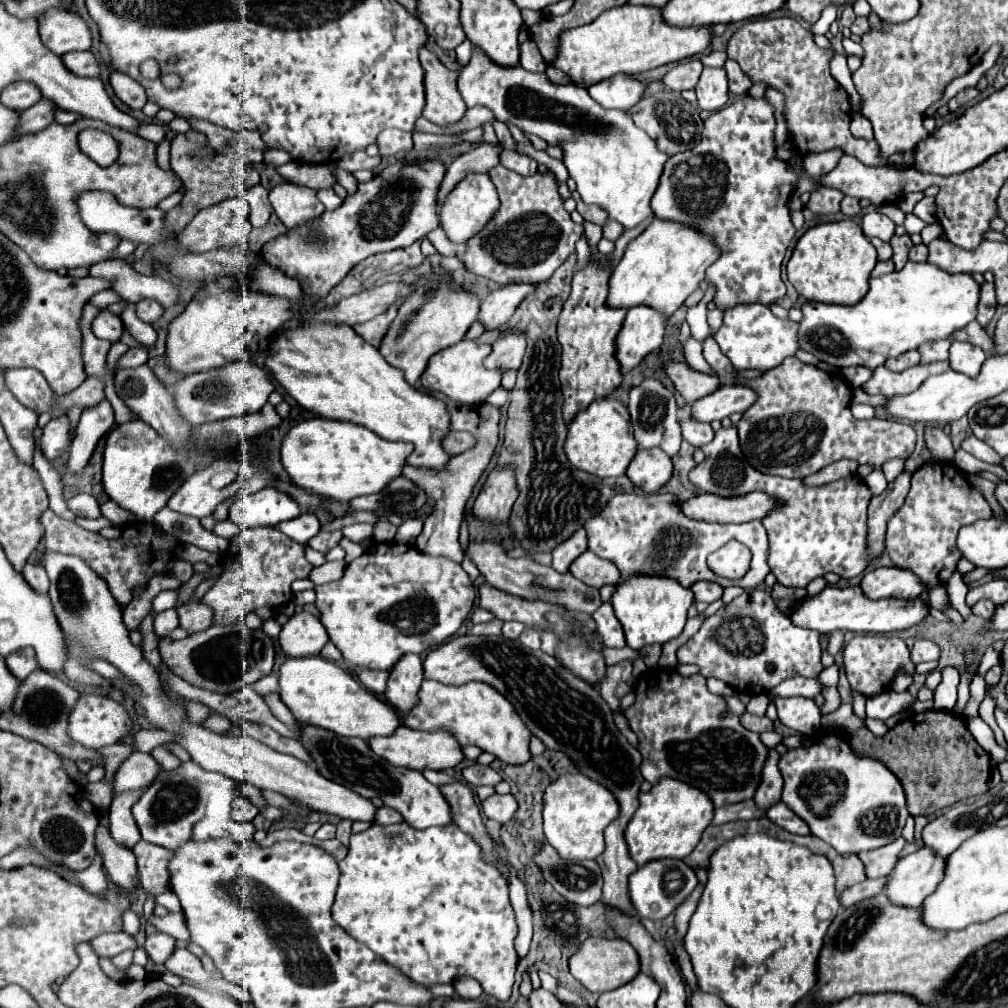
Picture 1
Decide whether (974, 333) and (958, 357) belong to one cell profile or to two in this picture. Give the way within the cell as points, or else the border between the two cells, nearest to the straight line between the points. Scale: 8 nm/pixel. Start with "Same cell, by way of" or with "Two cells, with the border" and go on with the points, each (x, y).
Two cells, with the border (952, 340), (964, 342), (968, 341), (970, 344), (976, 345), (978, 348), (983, 349), (983, 351), (985, 351), (985, 353), (989, 355)

